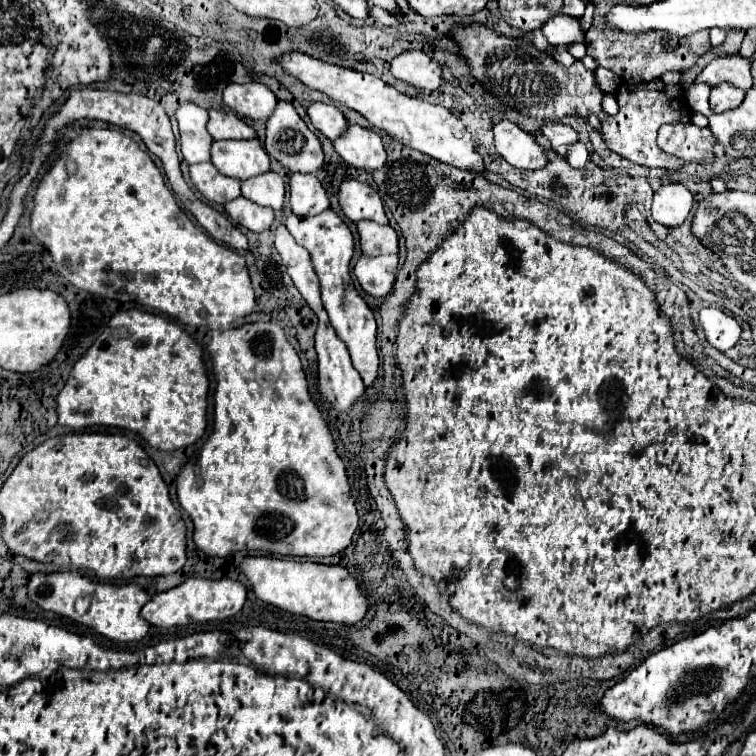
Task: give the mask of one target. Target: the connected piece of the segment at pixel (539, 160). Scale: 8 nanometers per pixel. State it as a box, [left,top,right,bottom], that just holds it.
[494,120,548,170]

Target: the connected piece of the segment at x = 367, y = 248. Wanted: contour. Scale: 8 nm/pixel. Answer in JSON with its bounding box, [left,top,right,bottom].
[356,220,398,254]

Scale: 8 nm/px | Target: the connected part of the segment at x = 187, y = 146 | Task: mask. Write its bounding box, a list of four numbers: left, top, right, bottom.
[176,102,210,164]

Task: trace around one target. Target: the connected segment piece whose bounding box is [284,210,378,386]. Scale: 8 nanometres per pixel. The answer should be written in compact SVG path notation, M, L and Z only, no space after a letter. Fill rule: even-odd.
M326 210L316 216L306 216L306 218L298 218L296 214L290 214L284 224L290 230L290 234L294 236L294 240L310 252L314 270L320 278L322 302L330 316L330 322L336 328L338 336L346 342L348 352L352 356L352 364L360 372L364 384L372 386L378 378L376 320L374 320L372 310L364 302L364 298L356 292L352 278L350 278L350 258L354 254L354 240L352 240L348 226L332 210Z

